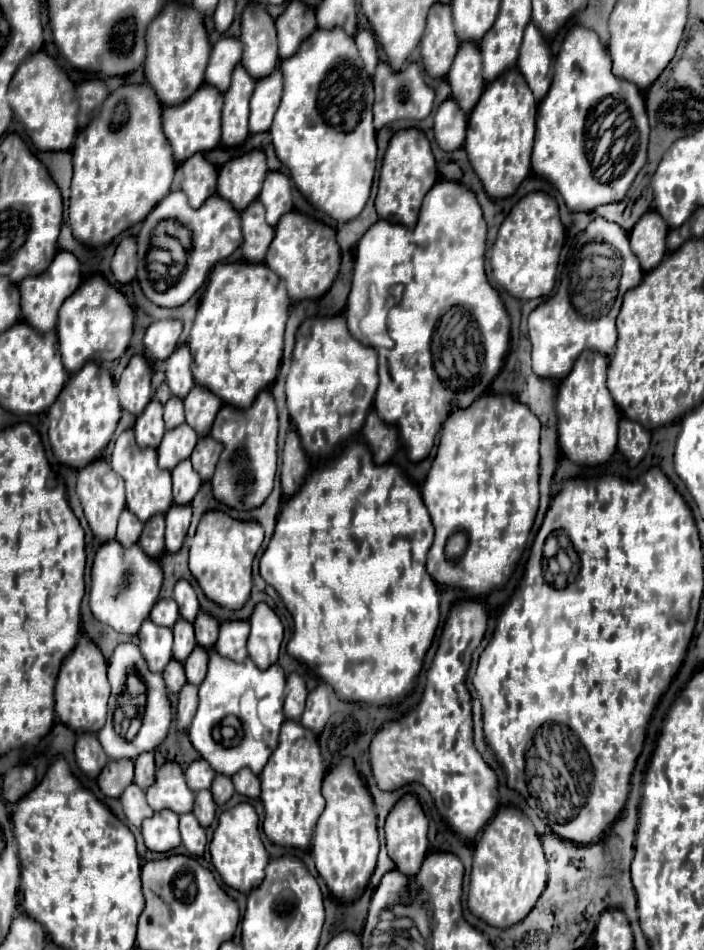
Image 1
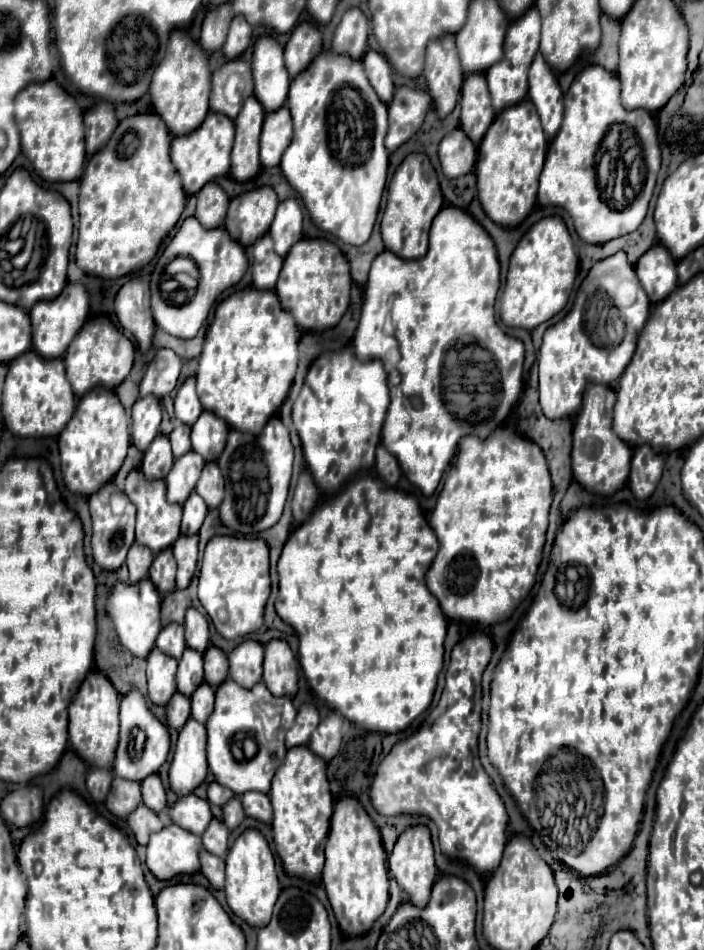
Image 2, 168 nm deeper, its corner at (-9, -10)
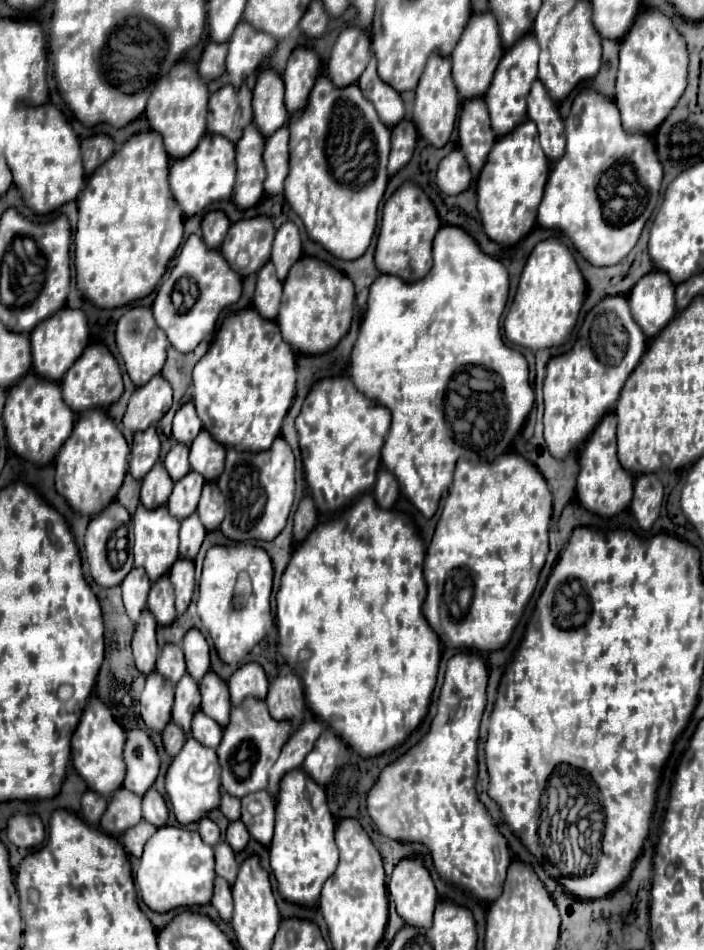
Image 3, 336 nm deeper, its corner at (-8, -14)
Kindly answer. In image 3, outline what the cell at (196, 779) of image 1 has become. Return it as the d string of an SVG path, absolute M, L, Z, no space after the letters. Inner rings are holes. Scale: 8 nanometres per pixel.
M223 790L223 792L221 792L219 810L221 810L229 820L237 820L237 818L239 818L239 808L241 808L239 798L235 798L235 796L231 796L231 794L227 794L227 792Z

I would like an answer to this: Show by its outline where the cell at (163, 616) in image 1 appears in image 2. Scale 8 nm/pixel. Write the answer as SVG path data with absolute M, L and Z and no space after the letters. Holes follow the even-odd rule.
M168 624L166 628L162 628L158 640L156 640L156 648L176 660L182 658L182 652L186 648L184 644L184 628L180 624Z

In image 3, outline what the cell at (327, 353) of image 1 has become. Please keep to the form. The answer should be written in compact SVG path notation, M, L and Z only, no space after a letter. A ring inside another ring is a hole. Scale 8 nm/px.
M349 376L323 378L311 386L295 420L295 428L299 432L305 480L321 512L347 508L347 502L373 488L389 426L391 410L359 392Z

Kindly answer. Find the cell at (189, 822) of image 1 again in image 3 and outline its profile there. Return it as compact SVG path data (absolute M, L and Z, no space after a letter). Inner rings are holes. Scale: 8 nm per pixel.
M217 876L215 878L215 886L213 886L213 898L211 898L211 904L217 908L219 916L223 920L229 920L231 918L231 912L233 912L233 900L231 900L231 890L229 890L229 884L225 878Z

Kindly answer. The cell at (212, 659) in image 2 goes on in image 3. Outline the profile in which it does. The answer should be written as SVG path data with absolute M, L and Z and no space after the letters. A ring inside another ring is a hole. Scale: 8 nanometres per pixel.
M209 670L203 676L203 680L199 682L199 690L201 690L201 698L203 698L201 700L203 712L207 712L207 716L211 716L221 726L227 724L227 716L231 710L227 682L221 680L213 670Z

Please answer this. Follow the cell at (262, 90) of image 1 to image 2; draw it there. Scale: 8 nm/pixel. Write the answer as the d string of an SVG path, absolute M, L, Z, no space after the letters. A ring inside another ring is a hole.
M286 106L276 112L268 112L260 136L260 160L264 168L280 164L284 148L292 142L292 118Z

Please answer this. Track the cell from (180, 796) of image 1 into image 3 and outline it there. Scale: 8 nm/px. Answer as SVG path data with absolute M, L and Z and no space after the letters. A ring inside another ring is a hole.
M201 818L201 820L197 822L197 826L199 826L201 840L203 840L205 844L215 846L215 844L219 842L219 828L217 828L217 824L215 824L213 820L209 820L209 818Z

